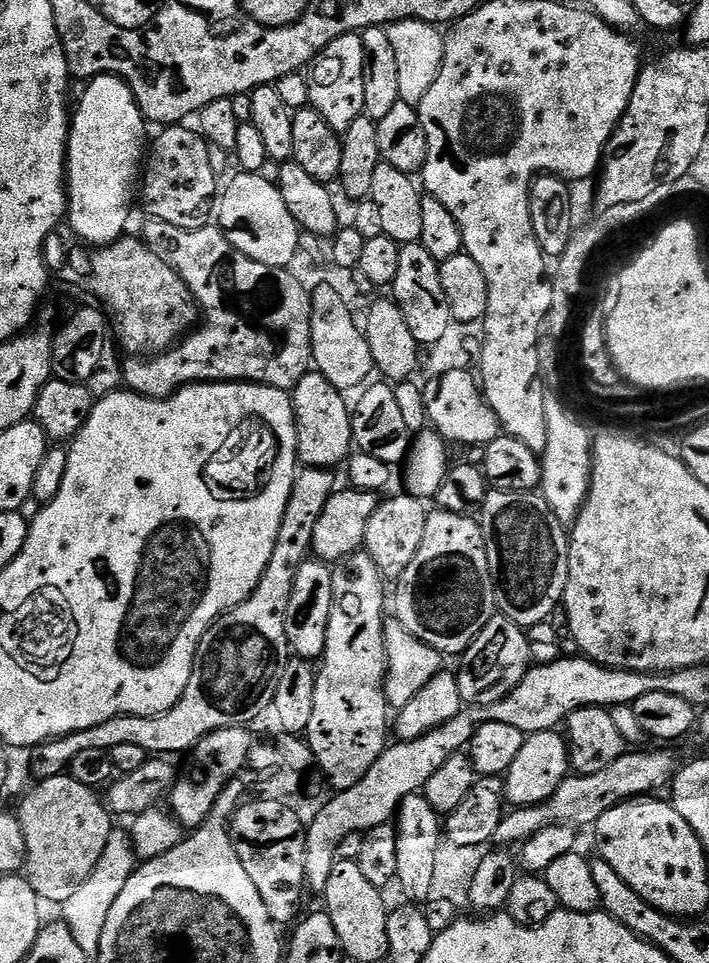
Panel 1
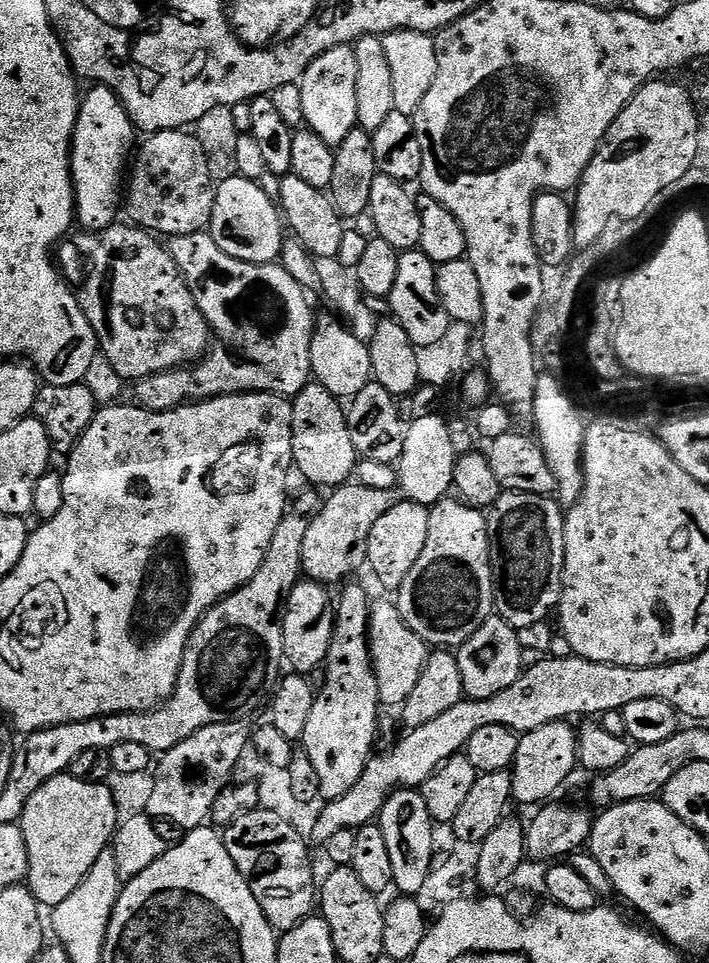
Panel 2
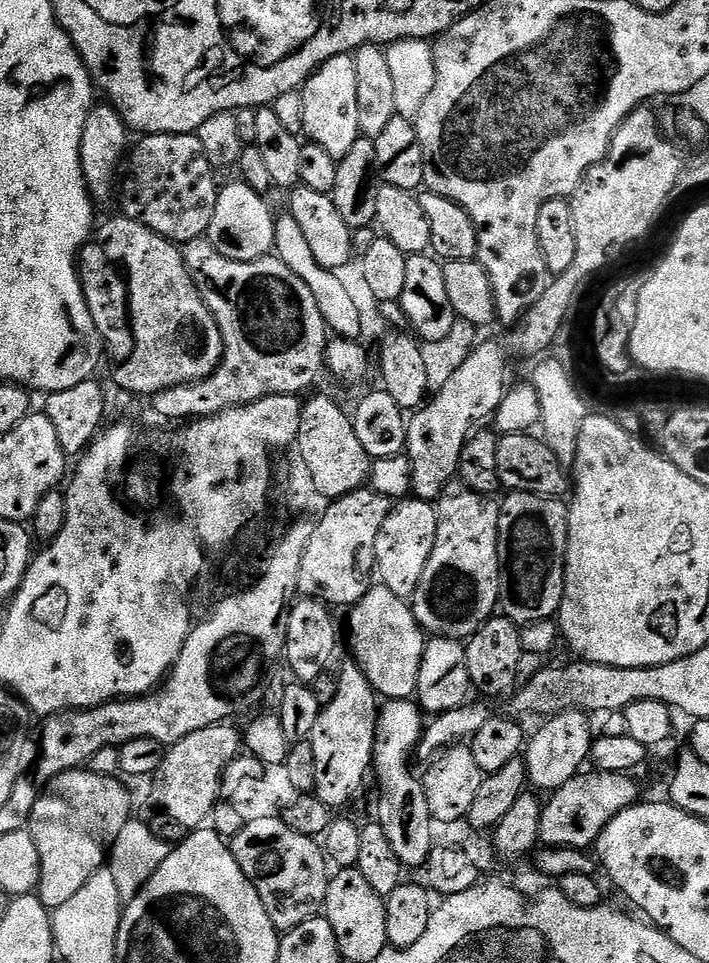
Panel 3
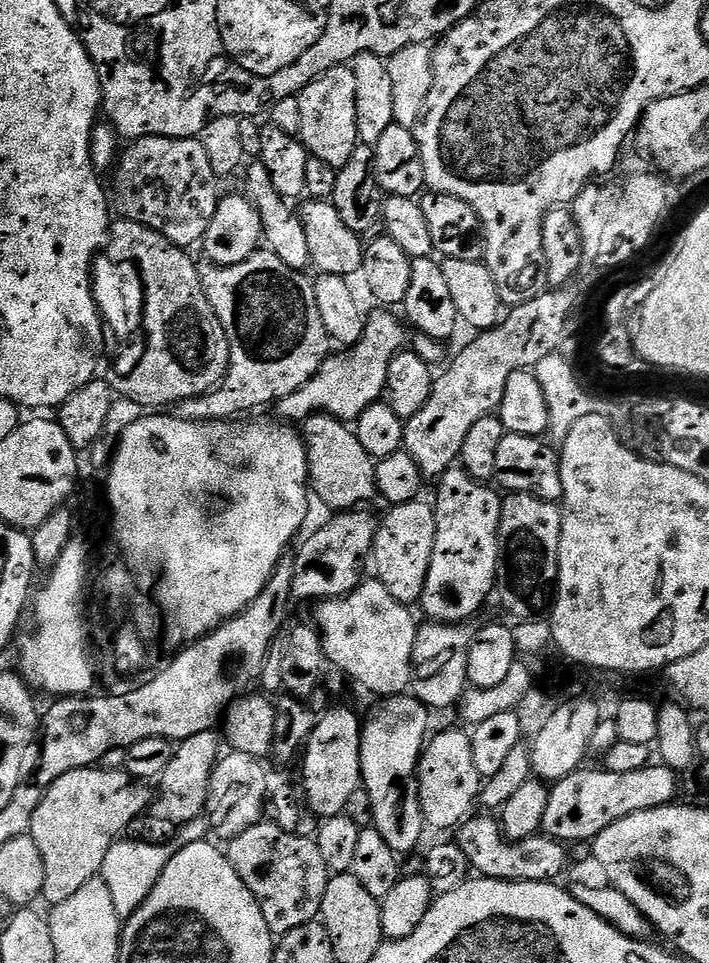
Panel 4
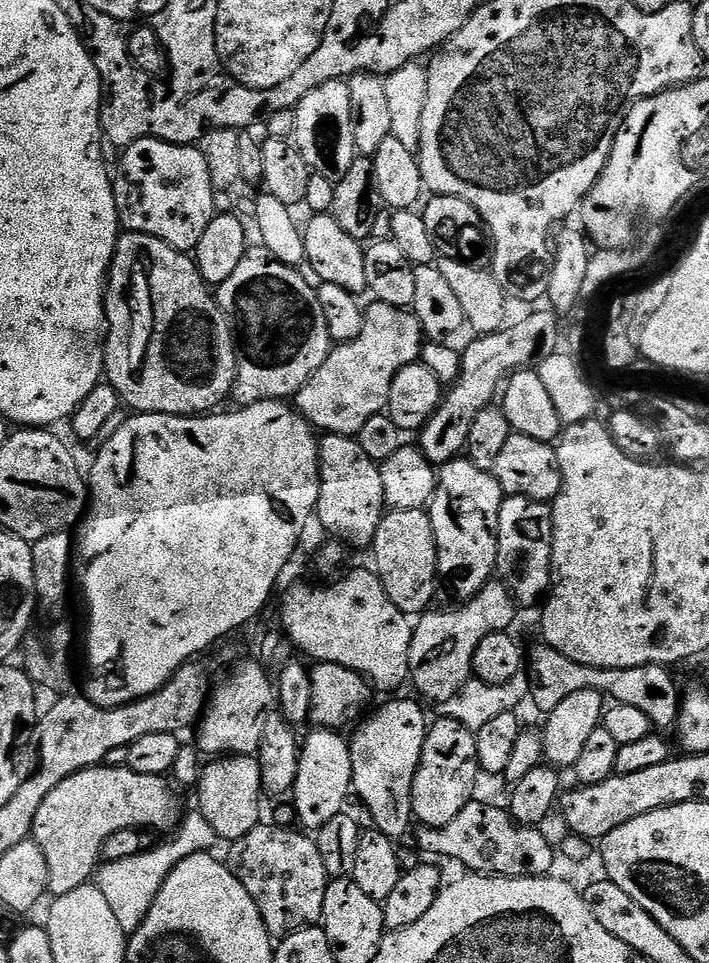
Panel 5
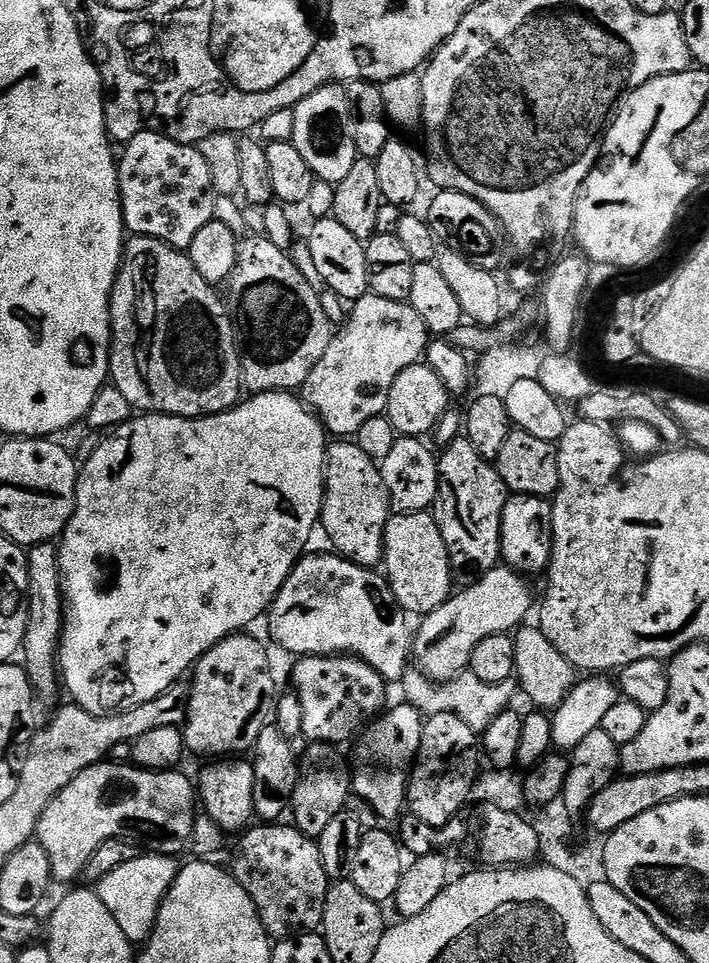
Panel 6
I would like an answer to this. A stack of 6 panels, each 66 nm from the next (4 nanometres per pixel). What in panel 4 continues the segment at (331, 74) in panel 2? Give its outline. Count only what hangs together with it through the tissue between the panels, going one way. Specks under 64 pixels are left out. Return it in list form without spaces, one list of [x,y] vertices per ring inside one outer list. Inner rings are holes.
[[[341,66],[326,70],[314,82],[310,82],[298,93],[302,106],[302,130],[300,141],[311,158],[322,158],[326,166],[339,170],[350,162],[358,143],[358,126],[356,125],[356,95],[358,81],[354,79],[351,66]]]

